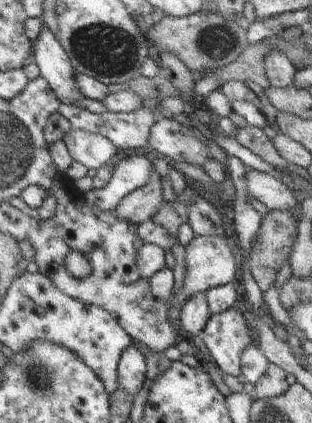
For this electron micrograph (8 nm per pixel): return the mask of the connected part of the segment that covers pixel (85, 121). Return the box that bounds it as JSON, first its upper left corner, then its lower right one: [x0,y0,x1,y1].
[57,103,156,153]

